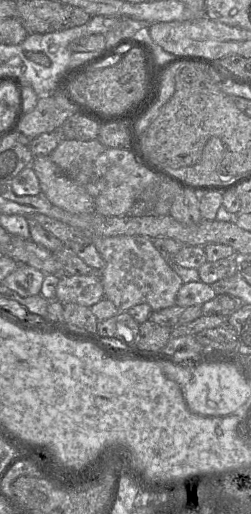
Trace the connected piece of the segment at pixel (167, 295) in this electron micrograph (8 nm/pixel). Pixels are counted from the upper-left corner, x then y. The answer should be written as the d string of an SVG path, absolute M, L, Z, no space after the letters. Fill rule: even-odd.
M120 235L94 237L92 242L105 260L105 267L99 272L104 298L112 301L120 312L127 312L139 304L148 304L152 311L176 305L176 295L183 284L182 278L175 272L173 264L154 246L151 238Z

